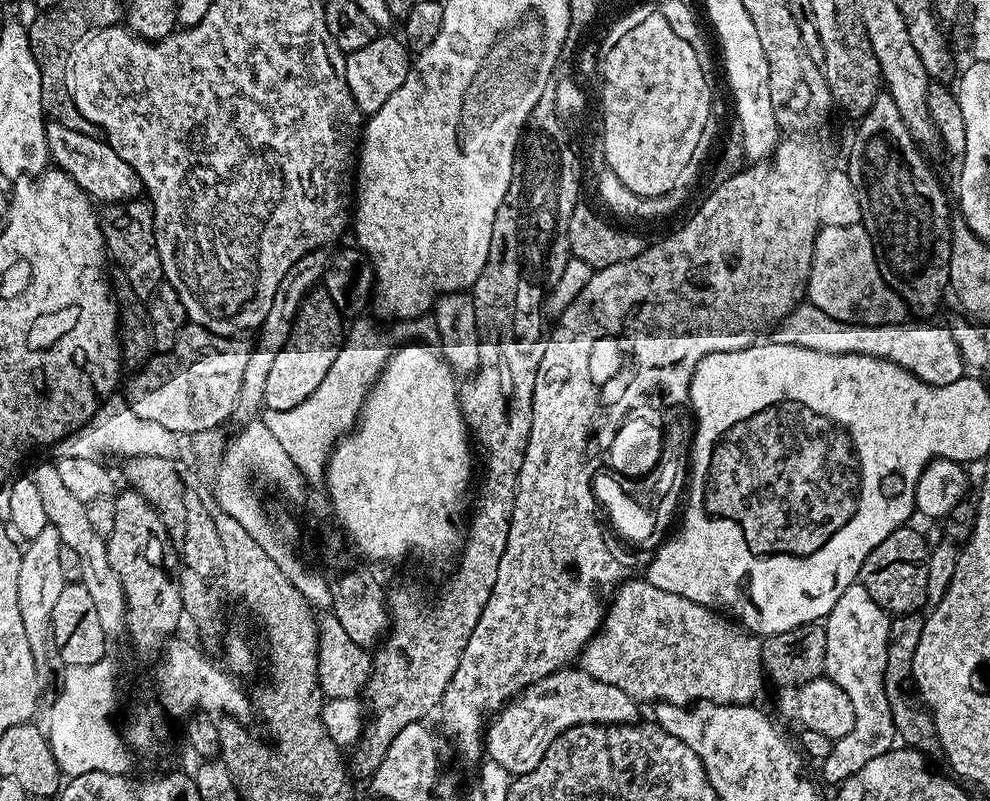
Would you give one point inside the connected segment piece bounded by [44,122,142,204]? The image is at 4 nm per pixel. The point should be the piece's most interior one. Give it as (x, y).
(93, 165)

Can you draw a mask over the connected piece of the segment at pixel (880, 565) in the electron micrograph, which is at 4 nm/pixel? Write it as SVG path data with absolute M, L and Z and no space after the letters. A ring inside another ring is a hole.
M912 526L896 528L890 538L882 538L874 550L862 562L858 582L889 614L919 613L927 605L927 566L930 544L924 541L920 532L915 532Z

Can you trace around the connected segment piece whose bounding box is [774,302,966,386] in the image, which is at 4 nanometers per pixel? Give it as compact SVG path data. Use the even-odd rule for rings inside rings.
M801 302L789 316L779 321L774 340L778 344L818 350L822 354L856 354L892 362L930 386L950 386L961 380L966 374L966 365L947 326L932 324L936 322L908 323L847 324L838 318L830 318L830 314L822 314L818 306Z

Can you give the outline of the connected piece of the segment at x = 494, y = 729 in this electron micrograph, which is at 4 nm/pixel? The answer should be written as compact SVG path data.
M579 666L562 668L534 682L500 709L486 728L486 756L518 777L534 770L546 746L567 728L579 724L630 724L637 719L636 708L637 701L622 694L618 686L590 678Z

